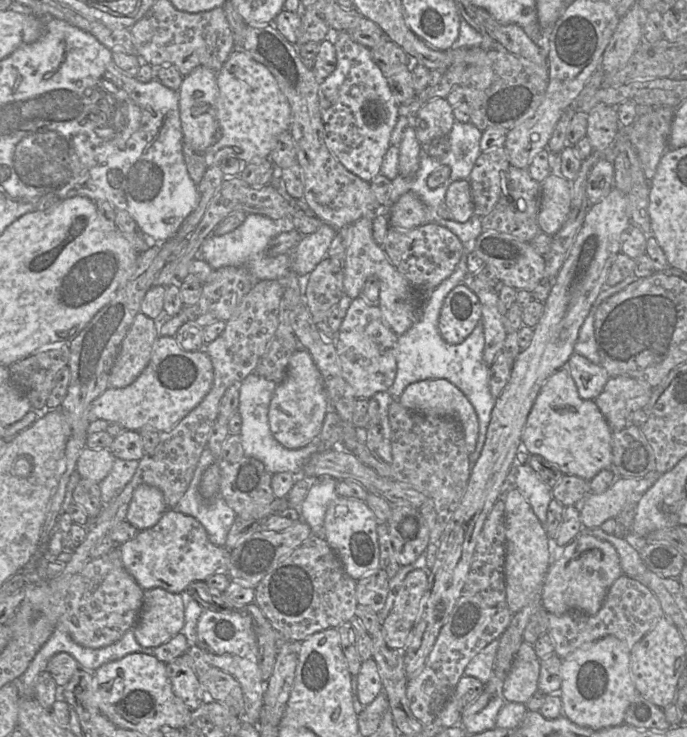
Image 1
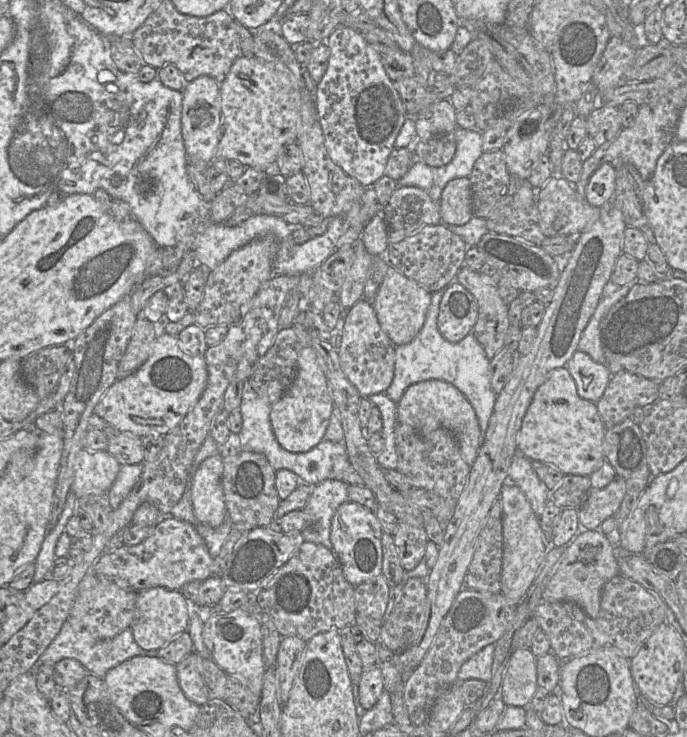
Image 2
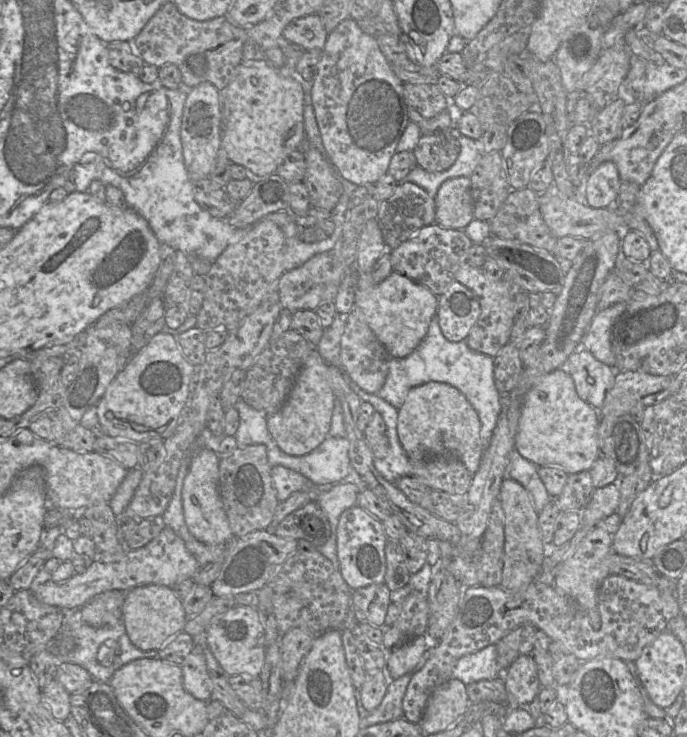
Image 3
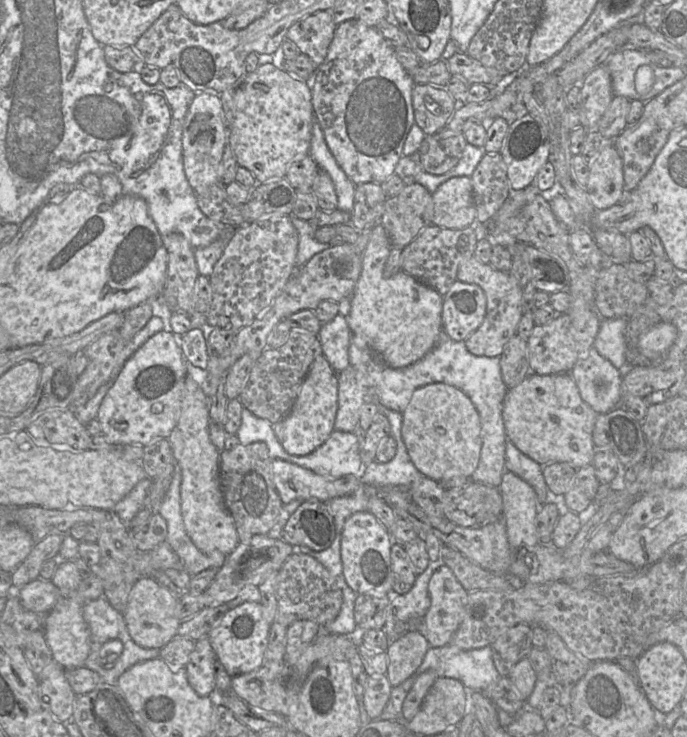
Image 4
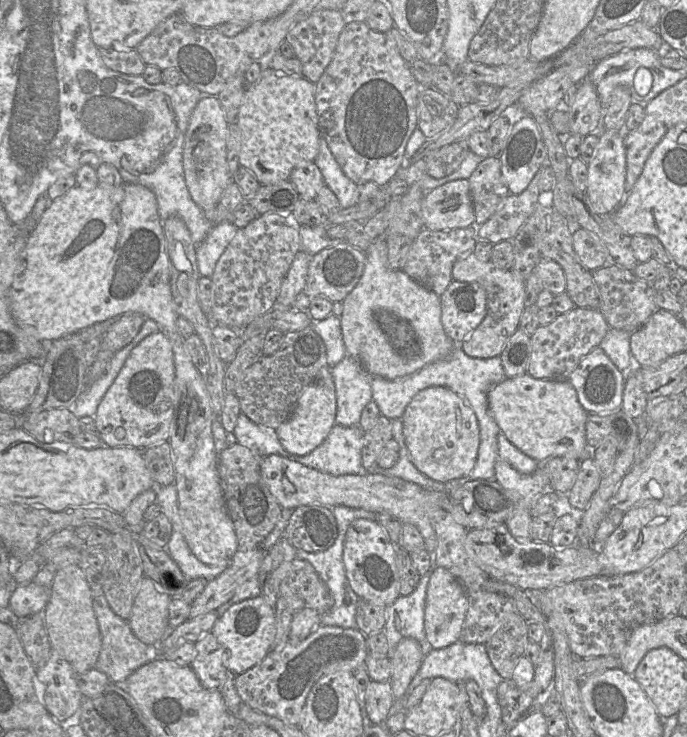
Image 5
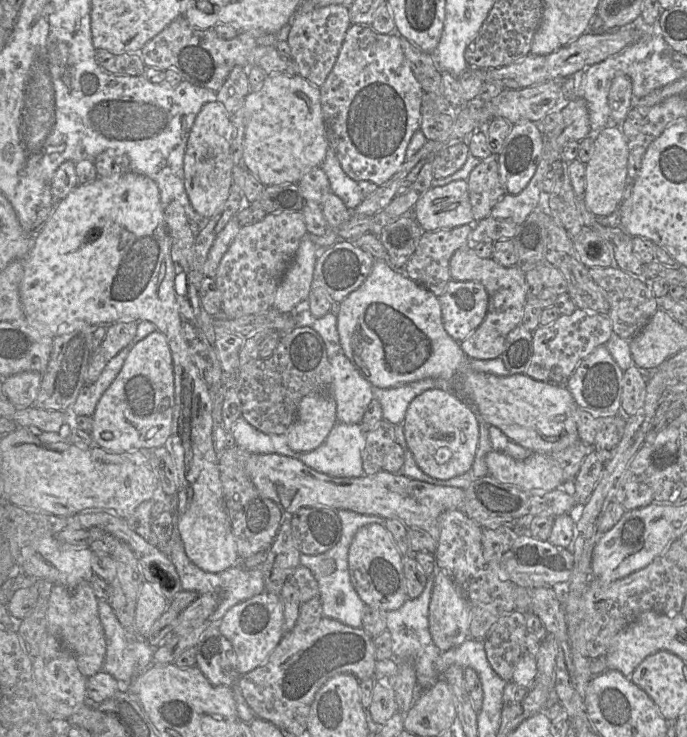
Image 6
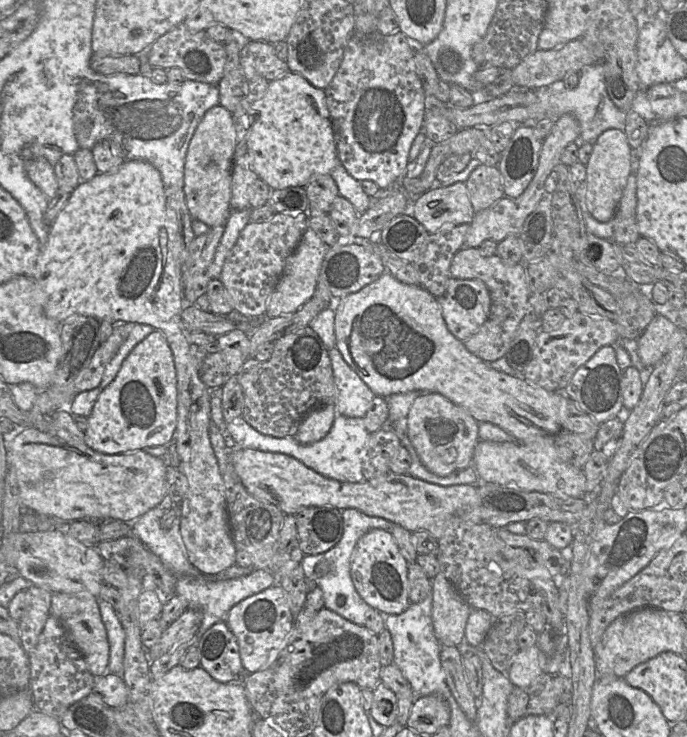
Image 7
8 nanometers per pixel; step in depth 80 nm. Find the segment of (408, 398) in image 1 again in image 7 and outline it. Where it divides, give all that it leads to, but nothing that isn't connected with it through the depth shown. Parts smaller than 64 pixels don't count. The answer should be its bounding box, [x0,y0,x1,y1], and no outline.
[407,392,479,476]

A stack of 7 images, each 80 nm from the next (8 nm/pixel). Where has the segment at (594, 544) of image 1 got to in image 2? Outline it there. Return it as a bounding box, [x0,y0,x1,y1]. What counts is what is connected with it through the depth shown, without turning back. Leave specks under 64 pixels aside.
[542,530,618,619]

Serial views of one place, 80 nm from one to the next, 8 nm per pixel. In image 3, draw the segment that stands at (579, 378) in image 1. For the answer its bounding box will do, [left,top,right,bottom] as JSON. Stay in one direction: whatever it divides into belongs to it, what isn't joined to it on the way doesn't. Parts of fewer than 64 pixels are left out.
[565,349,616,410]

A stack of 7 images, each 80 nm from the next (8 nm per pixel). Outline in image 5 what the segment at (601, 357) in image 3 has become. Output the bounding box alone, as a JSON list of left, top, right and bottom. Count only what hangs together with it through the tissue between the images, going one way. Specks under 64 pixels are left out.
[599,327,642,372]

